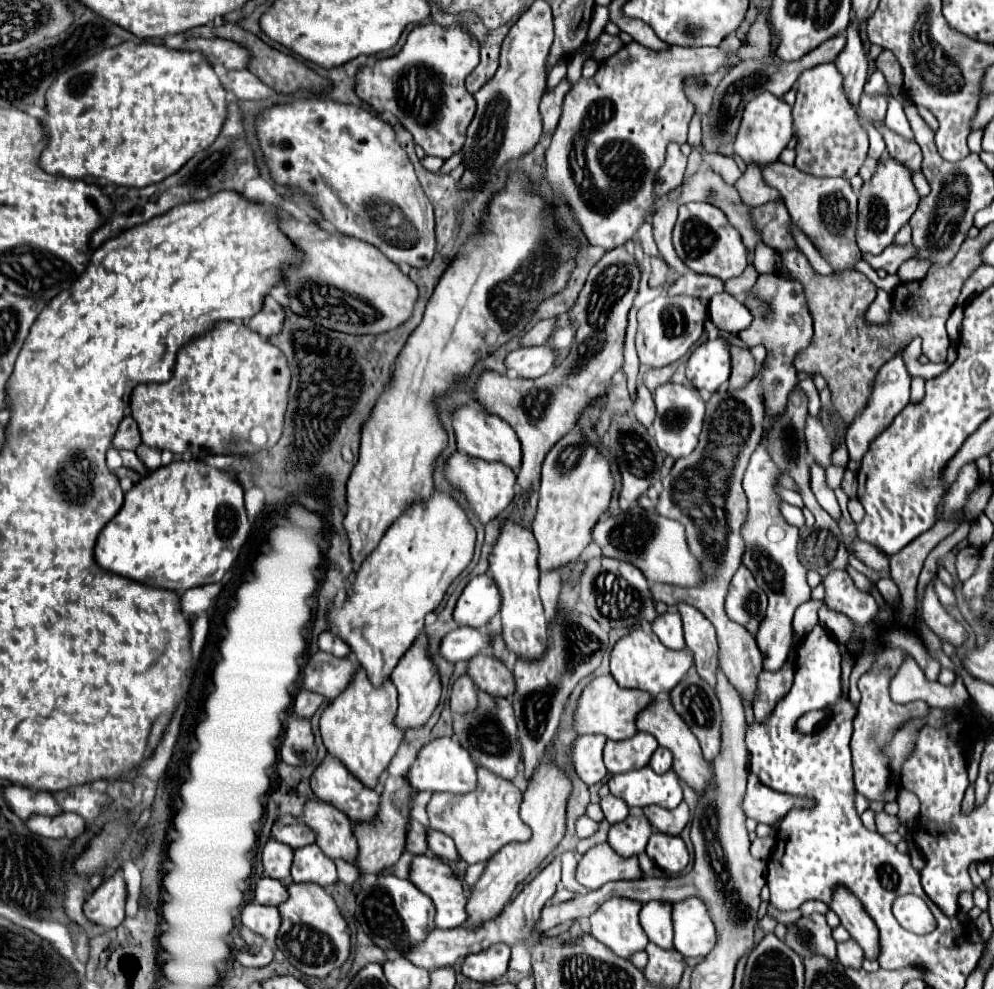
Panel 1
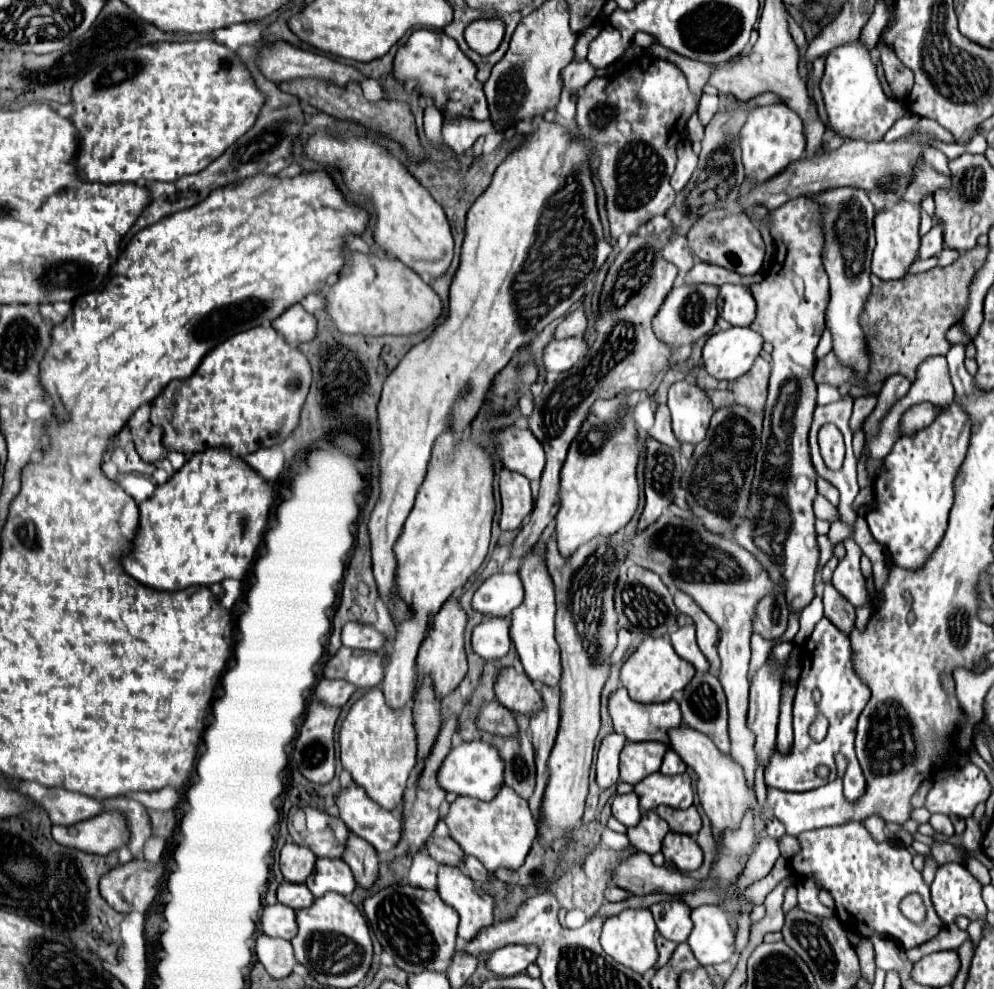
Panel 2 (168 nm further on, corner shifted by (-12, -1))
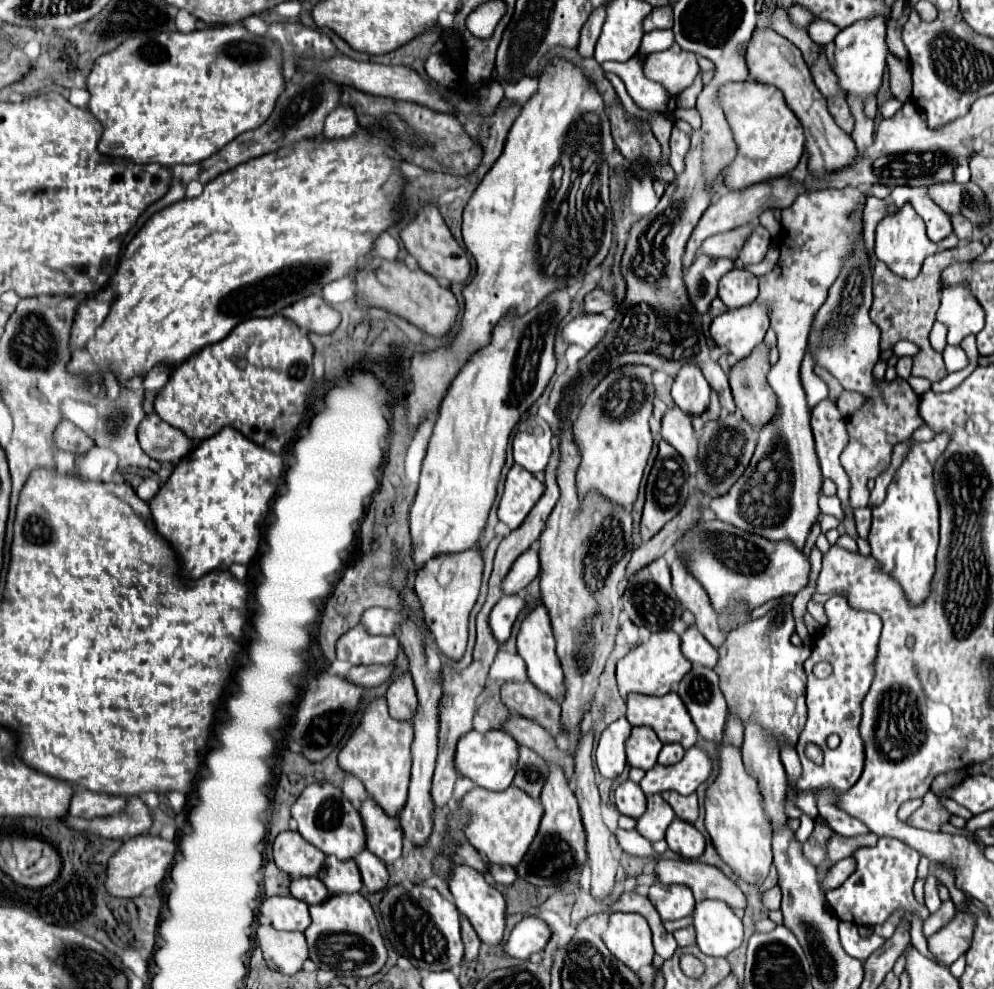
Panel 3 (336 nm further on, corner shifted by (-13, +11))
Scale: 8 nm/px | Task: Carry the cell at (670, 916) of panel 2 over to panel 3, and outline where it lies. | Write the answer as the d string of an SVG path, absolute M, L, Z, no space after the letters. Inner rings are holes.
M656 882L650 886L648 892L650 902L658 910L662 920L678 920L684 916L690 916L694 912L694 896L688 886L666 886L662 882Z

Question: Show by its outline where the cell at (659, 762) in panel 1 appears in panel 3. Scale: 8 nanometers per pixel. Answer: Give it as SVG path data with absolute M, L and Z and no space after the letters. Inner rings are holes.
M664 744L664 748L660 750L660 756L658 756L658 764L670 766L670 764L680 762L682 756L684 756L684 748L680 744Z

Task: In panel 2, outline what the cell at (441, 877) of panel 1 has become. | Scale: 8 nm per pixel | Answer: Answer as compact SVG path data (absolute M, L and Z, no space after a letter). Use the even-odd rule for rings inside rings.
M439 866L437 892L441 900L459 914L459 938L465 942L475 938L481 928L493 924L493 898L485 894L459 866Z

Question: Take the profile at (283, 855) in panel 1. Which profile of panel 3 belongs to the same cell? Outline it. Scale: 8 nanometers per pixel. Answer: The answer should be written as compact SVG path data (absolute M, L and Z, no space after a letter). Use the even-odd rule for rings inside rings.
M280 832L274 840L274 862L280 870L296 876L314 876L322 870L326 854L306 842L298 832Z

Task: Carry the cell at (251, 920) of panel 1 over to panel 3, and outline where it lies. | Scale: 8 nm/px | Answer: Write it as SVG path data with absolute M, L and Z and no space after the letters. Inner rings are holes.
M272 896L262 902L260 912L272 922L276 930L304 932L310 924L308 904L296 900L294 896Z

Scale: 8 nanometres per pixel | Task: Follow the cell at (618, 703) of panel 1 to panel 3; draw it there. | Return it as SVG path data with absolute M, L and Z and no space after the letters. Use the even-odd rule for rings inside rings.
M668 692L666 696L628 694L626 706L628 722L632 726L654 728L664 744L678 742L684 750L696 744L696 726L676 692Z

